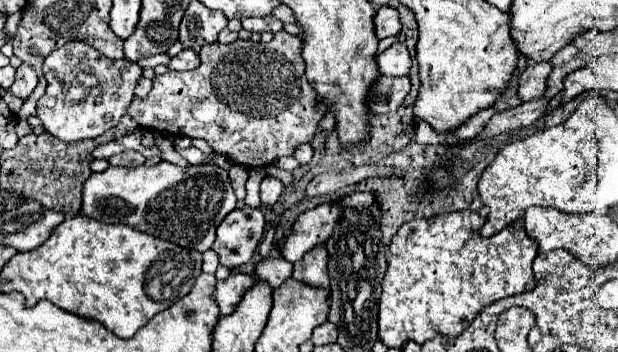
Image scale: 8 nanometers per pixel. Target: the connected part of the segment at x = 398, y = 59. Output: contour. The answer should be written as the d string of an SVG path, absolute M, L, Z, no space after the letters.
M402 42L392 44L386 52L378 56L378 68L384 76L408 76L412 68L408 48Z

